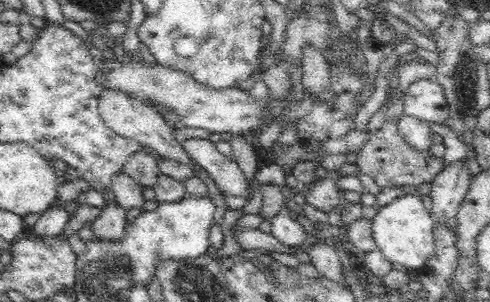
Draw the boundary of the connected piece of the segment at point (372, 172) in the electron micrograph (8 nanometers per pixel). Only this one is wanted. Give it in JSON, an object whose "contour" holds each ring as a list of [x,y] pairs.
{"contour":[[[390,117],[376,131],[368,132],[366,141],[358,151],[356,166],[364,175],[369,175],[382,187],[401,185],[420,186],[424,181],[432,181],[443,167],[443,159],[435,159],[427,153],[413,151],[400,136],[397,120]]]}

